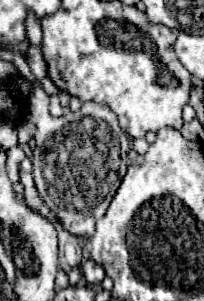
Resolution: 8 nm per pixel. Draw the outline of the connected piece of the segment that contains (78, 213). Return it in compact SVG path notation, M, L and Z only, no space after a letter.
M34 84L26 118L36 124L34 150L34 182L48 208L62 220L64 228L74 236L92 236L98 216L104 216L124 174L126 162L120 156L120 124L116 114L104 102L86 102L78 112L52 118L44 90Z

